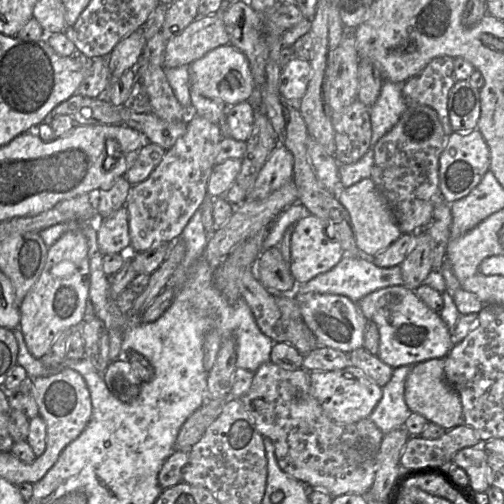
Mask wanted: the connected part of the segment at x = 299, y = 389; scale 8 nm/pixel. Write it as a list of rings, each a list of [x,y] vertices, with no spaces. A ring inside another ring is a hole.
[[[271,361],[266,362],[254,372],[251,387],[239,400],[258,432],[273,442],[277,462],[285,473],[313,488],[326,491],[332,497],[365,495],[371,489],[376,473],[376,451],[360,437],[355,424],[337,423],[325,413],[311,393],[309,372],[306,369],[289,370]]]

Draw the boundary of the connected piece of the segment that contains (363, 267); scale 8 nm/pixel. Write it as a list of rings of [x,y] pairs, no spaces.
[[[344,256],[337,265],[327,272],[321,273],[306,283],[296,285],[296,293],[338,294],[358,302],[366,295],[388,286],[403,285],[400,265],[379,267],[361,256]]]

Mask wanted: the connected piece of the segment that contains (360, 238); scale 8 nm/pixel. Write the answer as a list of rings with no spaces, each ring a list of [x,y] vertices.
[[[365,178],[338,192],[340,203],[349,213],[360,254],[376,255],[396,241],[403,233],[389,203],[372,178]]]

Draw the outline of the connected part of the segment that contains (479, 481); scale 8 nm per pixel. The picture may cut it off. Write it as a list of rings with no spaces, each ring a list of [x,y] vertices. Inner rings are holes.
[[[479,443],[459,450],[450,463],[467,473],[475,492],[486,492],[489,488],[487,455],[484,443]]]

